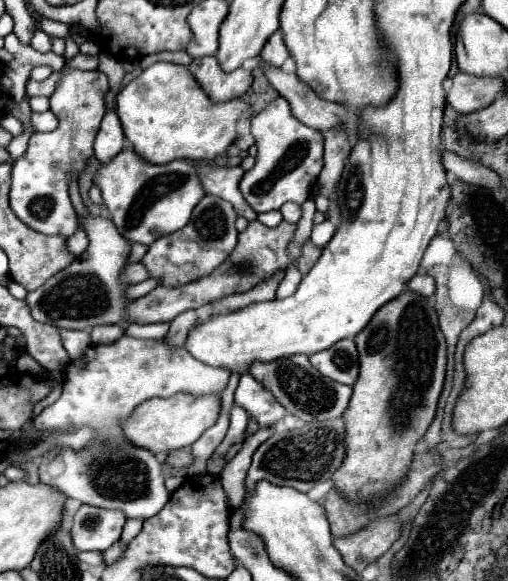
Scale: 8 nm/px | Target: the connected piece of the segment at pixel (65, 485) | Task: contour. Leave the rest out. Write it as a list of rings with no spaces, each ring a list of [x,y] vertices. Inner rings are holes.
[[[123,334],[113,344],[91,346],[85,360],[67,370],[61,398],[35,416],[35,428],[59,430],[89,424],[97,430],[97,438],[93,446],[79,454],[59,450],[57,454],[45,456],[39,462],[41,482],[59,488],[67,498],[79,500],[81,504],[103,510],[121,510],[129,520],[147,520],[155,516],[169,500],[169,492],[163,486],[165,476],[161,460],[147,450],[123,442],[119,422],[149,398],[171,398],[179,392],[191,396],[219,396],[225,390],[229,376],[227,370],[203,366],[203,362],[187,354],[185,346],[169,346],[167,338],[141,340]]]

